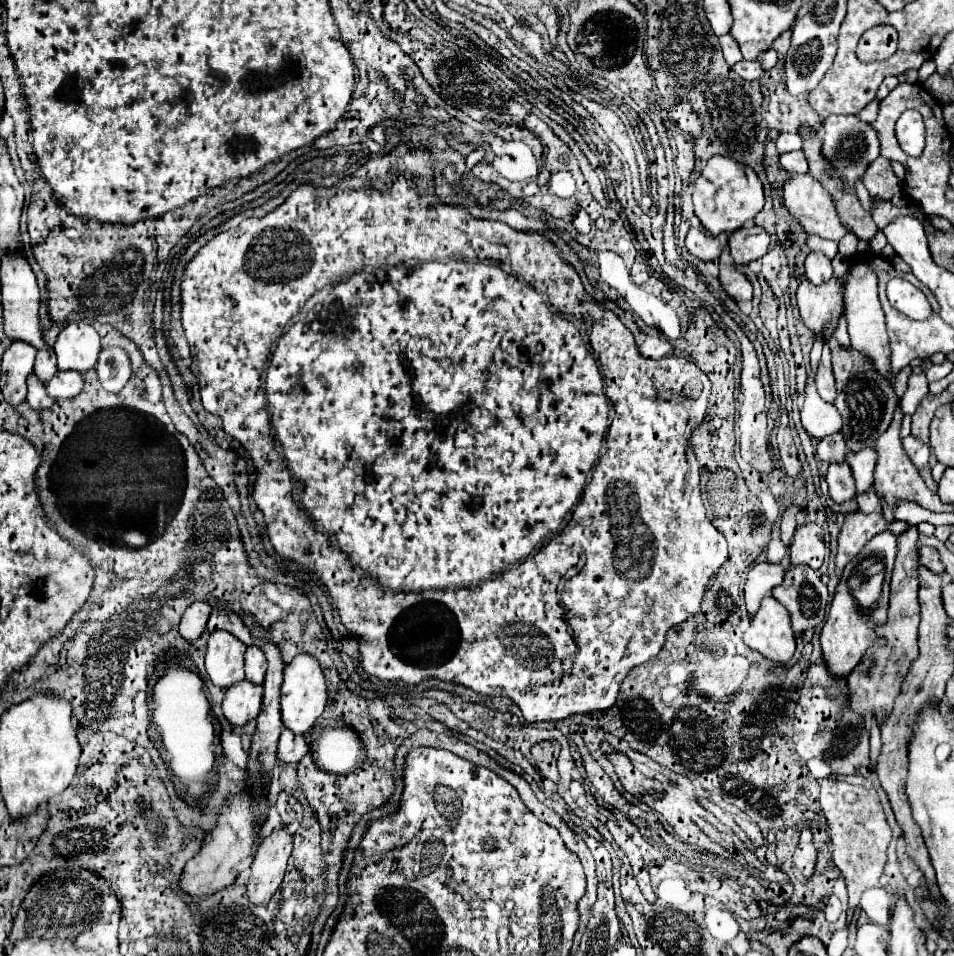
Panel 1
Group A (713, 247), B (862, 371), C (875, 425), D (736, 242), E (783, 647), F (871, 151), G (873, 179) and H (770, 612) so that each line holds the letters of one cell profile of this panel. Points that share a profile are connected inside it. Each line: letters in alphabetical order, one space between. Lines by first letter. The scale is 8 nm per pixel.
A
B C
D
E H
F
G

